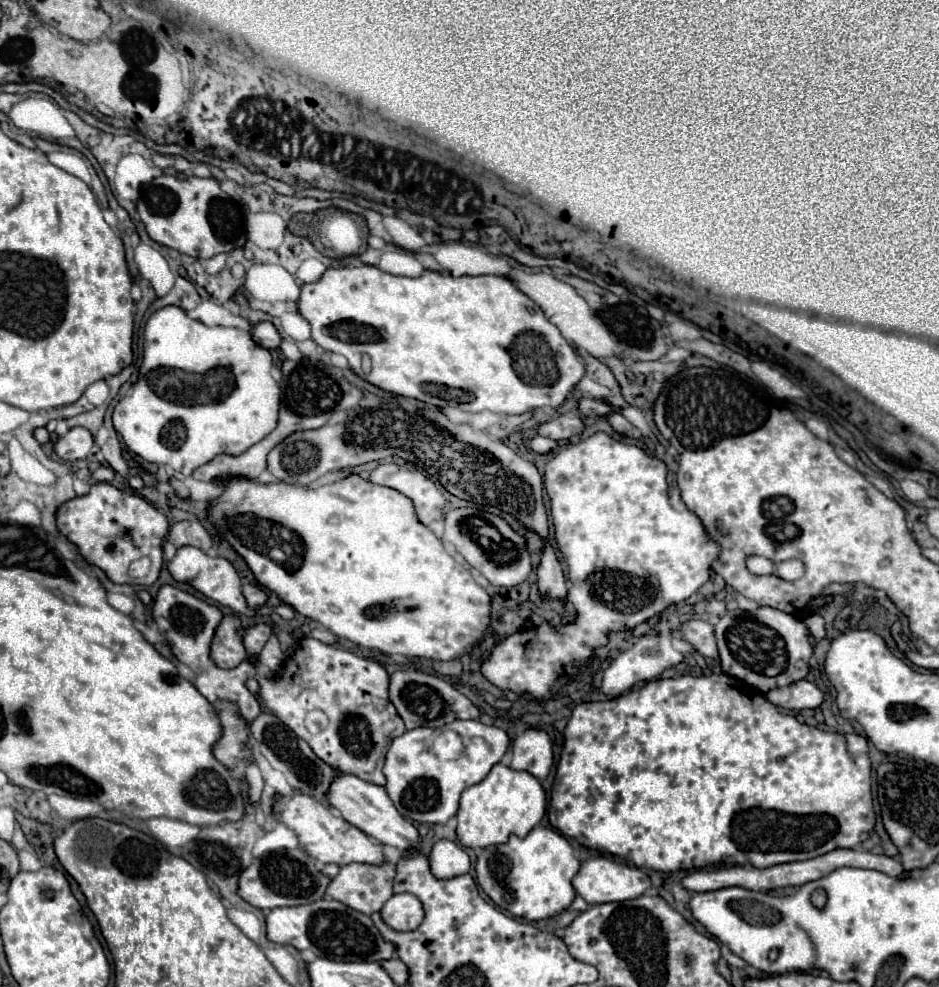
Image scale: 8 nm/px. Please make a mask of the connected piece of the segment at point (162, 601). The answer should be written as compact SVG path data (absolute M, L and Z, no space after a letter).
M162 586L156 600L154 600L154 620L158 622L160 632L166 636L166 642L172 648L174 656L196 674L194 686L198 688L198 692L202 696L206 696L210 704L214 704L216 700L228 700L228 702L236 704L240 718L250 726L256 720L256 716L260 714L260 704L258 704L256 696L250 694L250 690L244 686L244 682L250 676L258 676L258 664L252 664L250 658L258 656L262 652L272 630L268 624L254 624L250 628L244 628L242 630L242 644L246 648L246 658L236 668L224 670L214 664L214 660L210 658L210 650L208 650L208 646L212 644L216 626L220 624L222 616L224 614L218 606L208 604L208 602L176 588L176 586Z

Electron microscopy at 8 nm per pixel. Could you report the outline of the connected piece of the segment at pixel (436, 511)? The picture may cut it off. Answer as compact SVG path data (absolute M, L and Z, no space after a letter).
M394 463L380 464L371 472L369 480L374 484L394 488L406 498L410 498L416 508L418 520L426 526L442 518L446 511L450 510L441 490L424 471L410 463L401 466Z

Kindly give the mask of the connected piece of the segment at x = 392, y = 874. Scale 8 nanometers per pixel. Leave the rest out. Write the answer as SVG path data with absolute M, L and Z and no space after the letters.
M384 860L382 864L346 864L328 886L328 896L356 908L358 912L380 912L384 902L392 896L396 878L396 864Z

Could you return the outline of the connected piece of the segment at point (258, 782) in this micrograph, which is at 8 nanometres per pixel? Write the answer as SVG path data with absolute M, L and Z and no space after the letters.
M250 762L248 768L246 768L246 782L250 784L250 800L252 802L258 802L260 800L260 794L262 794L262 786L264 786L264 780L262 780L262 774L260 774L260 768L258 768L258 762Z

